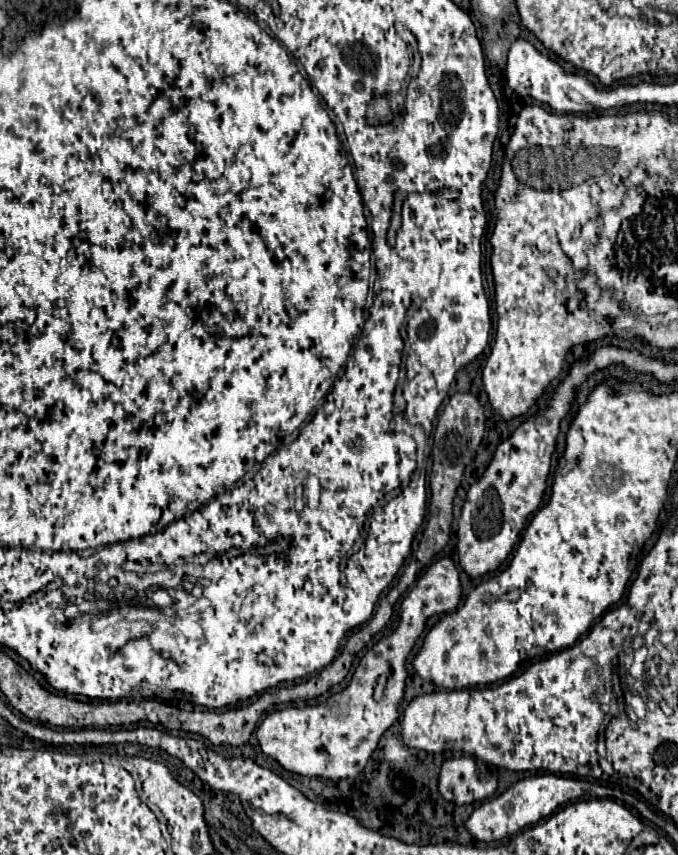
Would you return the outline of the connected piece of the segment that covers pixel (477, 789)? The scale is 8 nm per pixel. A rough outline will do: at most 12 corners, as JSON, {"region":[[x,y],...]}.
{"region":[[472,756],[448,758],[438,790],[454,804],[482,802],[498,788]]}

